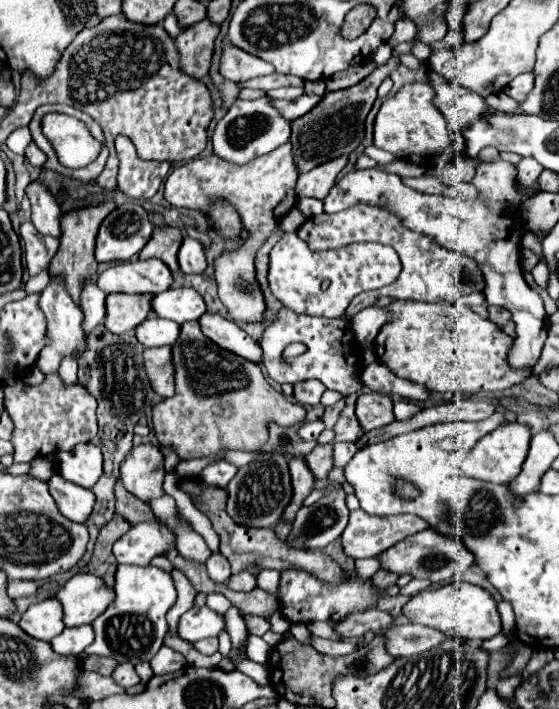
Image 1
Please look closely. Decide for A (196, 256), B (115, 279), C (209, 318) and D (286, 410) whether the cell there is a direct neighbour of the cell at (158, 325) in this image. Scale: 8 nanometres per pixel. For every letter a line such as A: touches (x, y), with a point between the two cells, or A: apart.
A: apart
B: apart
C: apart
D: touches (177, 336)

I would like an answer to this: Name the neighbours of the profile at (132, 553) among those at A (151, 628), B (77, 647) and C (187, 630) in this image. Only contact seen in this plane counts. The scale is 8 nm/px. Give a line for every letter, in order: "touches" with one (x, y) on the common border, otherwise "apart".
A: touches (133, 564)
B: apart
C: apart

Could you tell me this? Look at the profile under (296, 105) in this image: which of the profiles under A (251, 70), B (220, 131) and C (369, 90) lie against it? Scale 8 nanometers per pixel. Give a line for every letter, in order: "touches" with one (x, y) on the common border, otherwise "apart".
A: apart
B: touches (278, 111)
C: touches (308, 111)

